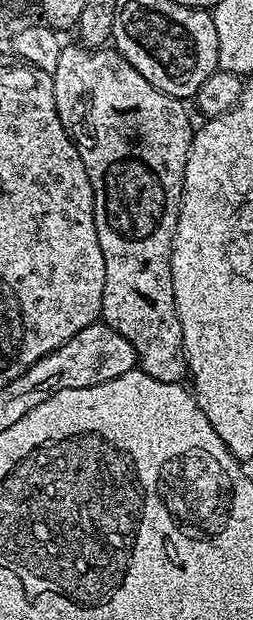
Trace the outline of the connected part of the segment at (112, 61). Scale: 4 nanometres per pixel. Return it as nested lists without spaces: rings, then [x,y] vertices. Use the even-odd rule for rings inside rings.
[[[79,43],[65,44],[58,58],[57,70],[52,73],[52,82],[54,83],[54,99],[58,115],[72,140],[76,142],[76,150],[86,167],[86,175],[90,175],[90,187],[94,195],[94,227],[98,231],[98,243],[102,247],[102,259],[106,267],[104,294],[100,308],[103,320],[111,329],[116,329],[132,344],[139,368],[143,372],[149,373],[151,377],[159,381],[183,382],[186,377],[186,362],[182,343],[182,327],[176,314],[174,287],[172,286],[172,241],[176,237],[176,228],[180,218],[180,200],[184,194],[186,159],[192,146],[194,132],[194,124],[192,125],[191,119],[188,118],[188,109],[184,106],[187,104],[181,98],[171,97],[169,93],[158,91],[158,87],[154,87],[154,83],[142,79],[142,75],[138,75],[138,71],[134,71],[134,67],[130,67],[128,60],[114,47],[90,49]]]

